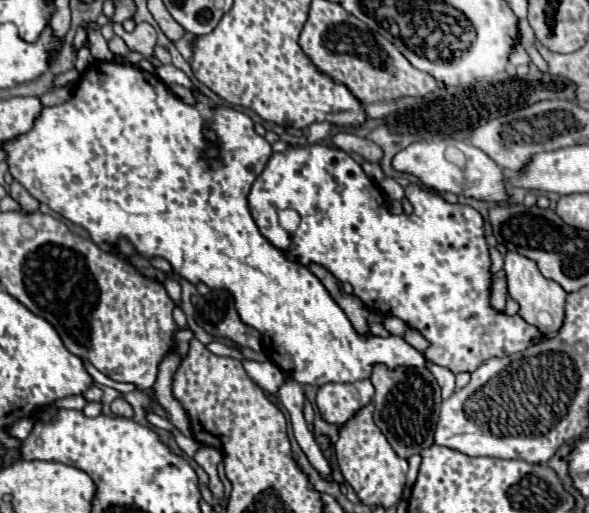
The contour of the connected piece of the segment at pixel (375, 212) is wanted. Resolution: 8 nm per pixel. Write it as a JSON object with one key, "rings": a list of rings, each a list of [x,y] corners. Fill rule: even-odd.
{"rings":[[[313,143],[313,145],[287,145],[287,149],[283,153],[273,153],[267,167],[263,169],[263,173],[255,179],[253,187],[251,187],[251,193],[249,193],[249,209],[251,209],[251,215],[261,231],[261,235],[275,247],[279,247],[291,261],[295,263],[303,263],[305,267],[309,267],[311,263],[317,263],[321,267],[325,267],[327,271],[331,271],[341,283],[351,283],[353,285],[353,295],[359,297],[363,301],[363,305],[367,309],[371,309],[373,313],[379,313],[379,315],[395,315],[399,319],[403,319],[411,329],[417,329],[431,345],[433,349],[427,349],[425,351],[425,357],[437,365],[445,365],[449,367],[453,373],[461,373],[461,371],[475,371],[485,359],[491,359],[491,357],[505,357],[505,355],[511,355],[511,353],[517,353],[517,351],[523,351],[529,347],[529,341],[539,335],[539,331],[525,323],[519,315],[513,315],[513,317],[507,317],[505,313],[499,313],[495,309],[491,309],[489,305],[489,295],[491,295],[491,273],[489,273],[489,249],[487,249],[487,241],[485,241],[485,235],[483,235],[483,217],[469,205],[451,205],[447,201],[443,201],[441,197],[433,195],[433,193],[427,193],[423,191],[419,185],[409,185],[409,201],[413,205],[413,213],[411,215],[391,215],[387,211],[387,203],[377,187],[377,183],[373,179],[369,179],[365,175],[365,171],[361,169],[361,165],[357,165],[349,153],[341,151],[341,149],[333,149],[333,147],[327,147],[327,145],[319,145],[319,143]],[[283,209],[295,209],[301,217],[301,223],[297,227],[297,241],[293,237],[291,231],[285,231],[281,225],[279,225],[279,211]]]}

